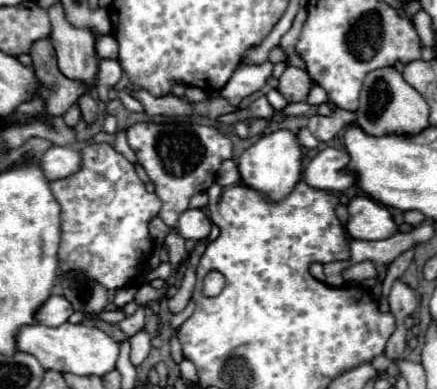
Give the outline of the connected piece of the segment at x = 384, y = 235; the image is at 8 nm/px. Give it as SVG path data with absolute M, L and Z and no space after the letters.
M354 197L348 205L348 213L350 219L346 223L346 229L352 239L388 239L398 231L390 211L370 197Z

